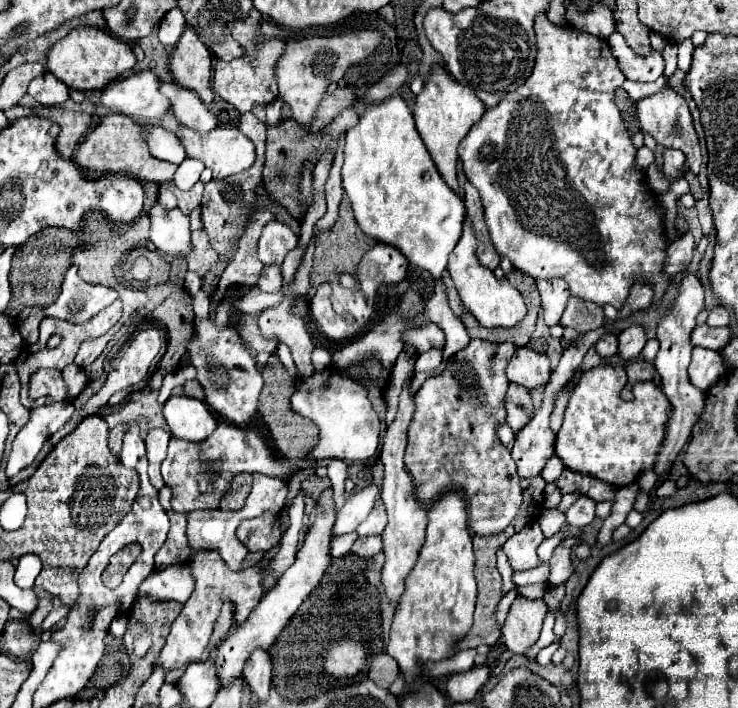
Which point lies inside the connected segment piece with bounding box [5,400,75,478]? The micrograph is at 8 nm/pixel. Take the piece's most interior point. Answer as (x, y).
(45, 421)

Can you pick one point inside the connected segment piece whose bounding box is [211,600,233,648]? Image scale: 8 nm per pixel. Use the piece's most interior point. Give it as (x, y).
(225, 621)

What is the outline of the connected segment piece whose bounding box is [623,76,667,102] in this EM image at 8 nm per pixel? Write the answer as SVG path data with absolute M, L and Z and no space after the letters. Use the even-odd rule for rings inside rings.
M663 76L659 80L655 80L655 82L629 82L629 80L625 80L623 82L623 90L631 96L631 100L637 102L643 96L651 96L651 94L659 92L665 84L667 84L667 80Z

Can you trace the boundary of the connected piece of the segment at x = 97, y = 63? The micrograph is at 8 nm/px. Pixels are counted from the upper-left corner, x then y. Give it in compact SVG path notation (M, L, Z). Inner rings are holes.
M79 26L71 30L65 38L51 46L47 54L47 70L55 74L67 88L75 90L103 90L111 80L117 80L121 74L133 70L135 54L129 44L113 38L101 28Z

